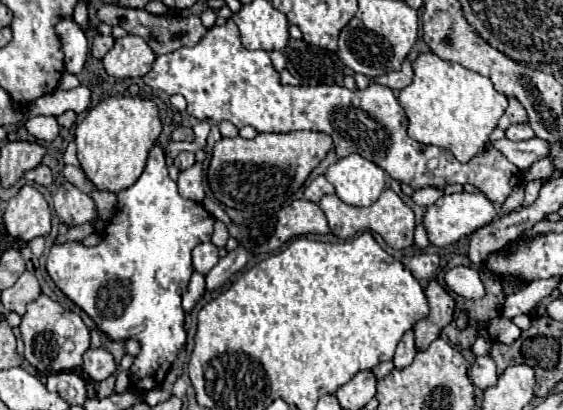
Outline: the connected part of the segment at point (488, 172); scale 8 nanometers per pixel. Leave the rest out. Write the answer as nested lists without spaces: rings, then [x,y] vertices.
[[[232,20],[210,28],[194,48],[180,48],[172,54],[158,56],[152,70],[144,76],[144,82],[166,94],[182,94],[188,102],[188,114],[198,120],[230,120],[236,128],[254,126],[258,132],[326,132],[334,138],[338,158],[360,154],[382,166],[394,180],[410,184],[414,190],[426,186],[444,188],[446,184],[474,184],[494,204],[502,206],[510,192],[522,182],[522,172],[494,148],[462,164],[440,146],[426,146],[412,140],[406,134],[406,114],[394,92],[386,86],[370,84],[366,90],[348,90],[336,84],[282,86],[268,52],[246,50],[240,42],[238,26]]]

